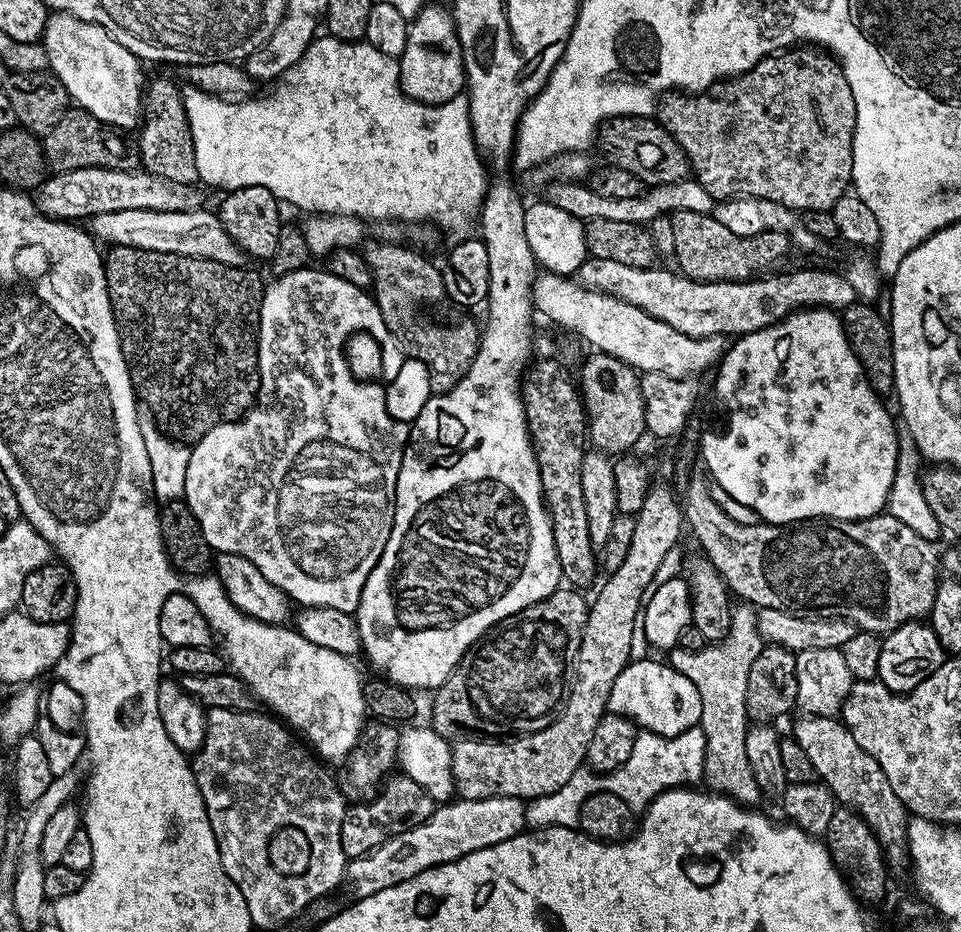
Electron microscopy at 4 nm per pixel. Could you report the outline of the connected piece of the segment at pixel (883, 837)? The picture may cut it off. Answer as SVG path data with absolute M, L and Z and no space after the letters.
M810 716L799 717L796 724L794 739L802 750L806 750L810 762L814 766L817 777L830 789L836 797L837 805L853 808L864 821L874 830L880 839L880 845L886 850L889 861L904 860L906 856L905 840L908 834L910 813L904 804L894 794L894 786L882 774L882 766L858 746L854 734L844 725L843 719L836 716Z

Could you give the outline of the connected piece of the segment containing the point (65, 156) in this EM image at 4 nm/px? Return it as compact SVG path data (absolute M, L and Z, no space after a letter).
M79 106L69 107L67 112L54 122L49 132L43 133L44 160L53 173L82 170L83 168L105 168L106 170L132 170L137 167L138 156L128 149L119 131L102 126L94 114Z

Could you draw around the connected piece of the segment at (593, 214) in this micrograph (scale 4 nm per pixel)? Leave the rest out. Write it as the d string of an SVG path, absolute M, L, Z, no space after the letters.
M694 178L652 186L639 196L620 199L604 197L593 187L577 181L555 181L547 187L546 191L548 191L546 198L549 203L585 222L600 217L613 219L616 222L645 225L658 215L669 215L676 211L711 215L716 208L713 196Z

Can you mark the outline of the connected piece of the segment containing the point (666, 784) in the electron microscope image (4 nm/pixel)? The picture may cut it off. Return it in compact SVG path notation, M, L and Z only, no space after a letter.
M700 727L686 730L677 736L659 736L653 732L637 731L634 750L630 750L630 758L618 770L610 773L593 772L591 768L582 766L570 774L570 779L554 794L540 796L536 800L527 801L524 818L529 829L537 828L575 828L580 826L580 807L586 798L599 792L618 794L622 802L626 802L634 810L647 809L652 799L672 788L692 786L703 777L704 759L706 758L706 738Z

